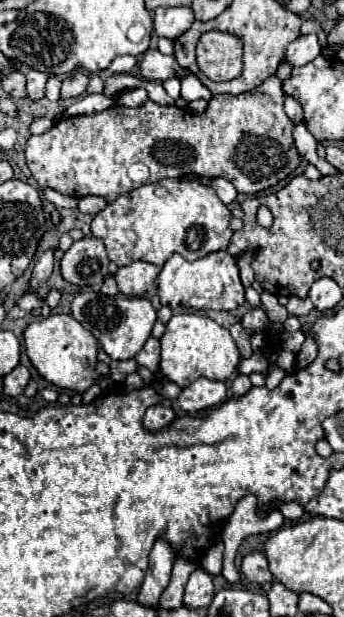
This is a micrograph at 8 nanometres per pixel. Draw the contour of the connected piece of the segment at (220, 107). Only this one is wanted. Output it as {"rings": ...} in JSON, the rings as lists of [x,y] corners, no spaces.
{"rings":[[[270,75],[260,85],[264,87],[264,93],[254,89],[242,95],[212,95],[204,113],[194,113],[176,105],[162,107],[154,101],[148,101],[138,109],[112,105],[110,109],[94,115],[68,117],[58,121],[50,131],[42,135],[32,135],[26,141],[26,163],[32,171],[32,177],[42,189],[50,187],[76,199],[84,195],[100,195],[106,201],[114,201],[118,195],[124,195],[142,185],[156,183],[166,177],[176,179],[184,175],[198,175],[208,179],[224,177],[234,183],[238,193],[256,195],[286,179],[300,163],[300,155],[292,139],[292,121],[284,113],[282,83],[278,83],[278,77]]]}

